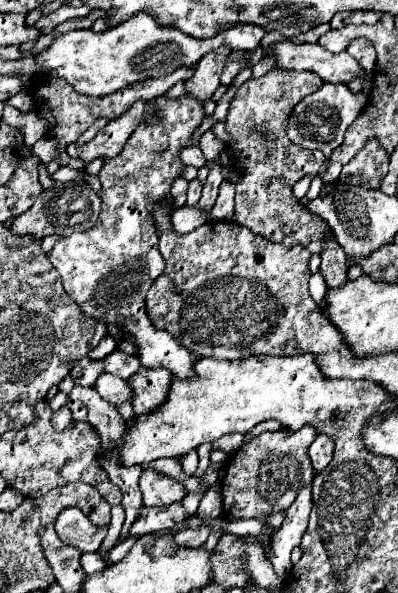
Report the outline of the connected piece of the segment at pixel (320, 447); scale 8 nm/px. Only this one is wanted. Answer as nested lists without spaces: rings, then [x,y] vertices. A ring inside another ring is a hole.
[[[318,434],[316,440],[312,442],[308,454],[310,454],[310,460],[312,460],[312,466],[316,472],[324,470],[324,466],[332,460],[332,452],[334,452],[334,442],[332,438],[324,436],[324,434]]]

